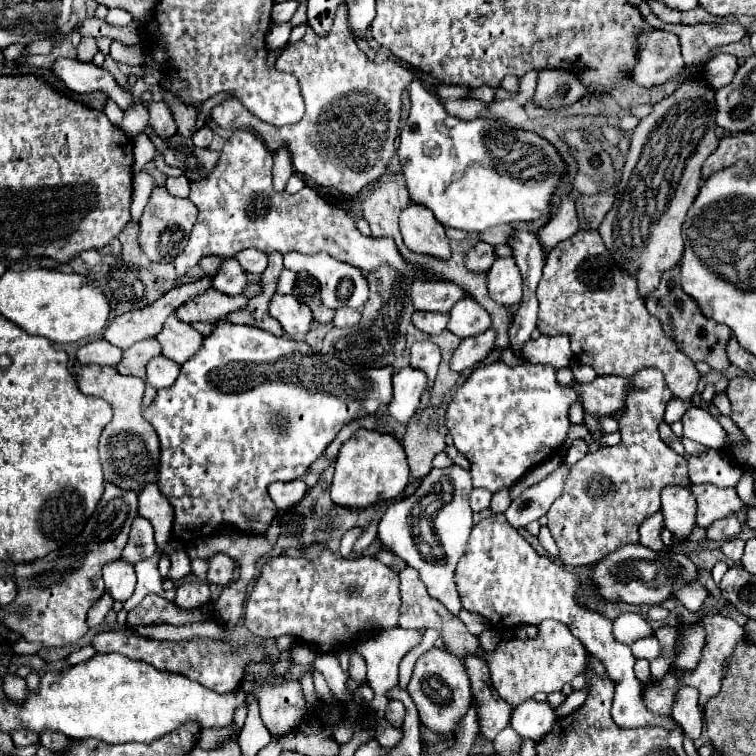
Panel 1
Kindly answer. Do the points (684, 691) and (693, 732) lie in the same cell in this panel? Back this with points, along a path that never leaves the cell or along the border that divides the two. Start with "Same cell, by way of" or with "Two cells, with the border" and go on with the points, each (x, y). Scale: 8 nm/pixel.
Same cell, by way of (693, 711)

